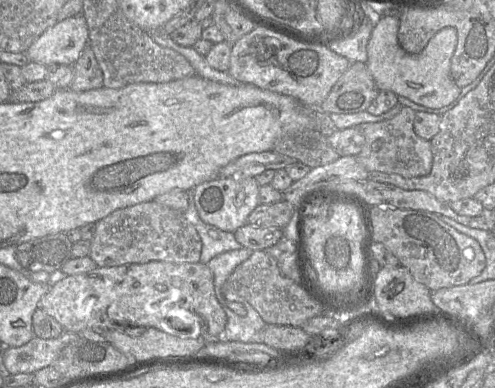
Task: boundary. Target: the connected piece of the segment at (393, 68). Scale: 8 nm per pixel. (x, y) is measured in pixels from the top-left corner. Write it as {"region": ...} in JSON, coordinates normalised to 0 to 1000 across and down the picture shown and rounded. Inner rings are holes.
{"region":[[[772,41],[756,67],[741,113],[739,168],[766,235],[788,232],[802,247],[875,281],[893,278],[919,260],[931,227],[911,201],[909,168],[923,116],[923,77],[917,70],[891,75],[851,137],[828,142],[804,108],[806,67],[806,46]]]}

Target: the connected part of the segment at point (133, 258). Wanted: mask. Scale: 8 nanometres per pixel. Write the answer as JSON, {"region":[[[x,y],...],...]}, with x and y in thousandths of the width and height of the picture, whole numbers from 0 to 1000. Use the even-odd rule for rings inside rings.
{"region":[[[303,515],[236,539],[194,575],[182,665],[198,688],[287,680],[301,673],[398,678],[408,621],[394,585],[364,544]]]}

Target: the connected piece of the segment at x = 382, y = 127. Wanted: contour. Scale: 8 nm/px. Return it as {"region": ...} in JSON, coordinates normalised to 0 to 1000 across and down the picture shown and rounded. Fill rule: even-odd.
{"region":[[[814,273],[808,291],[786,309],[709,327],[723,332],[737,356],[737,371],[719,402],[723,420],[745,443],[806,448],[818,459],[865,451],[875,423],[871,371],[838,343],[834,330],[838,291],[834,281]]]}

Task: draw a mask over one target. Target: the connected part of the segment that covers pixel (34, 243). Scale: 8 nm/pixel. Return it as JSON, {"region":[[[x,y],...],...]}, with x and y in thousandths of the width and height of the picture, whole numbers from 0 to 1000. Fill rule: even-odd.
{"region":[[[129,601],[103,603],[36,629],[30,660],[40,683],[63,701],[105,704],[145,665],[145,634]]]}

